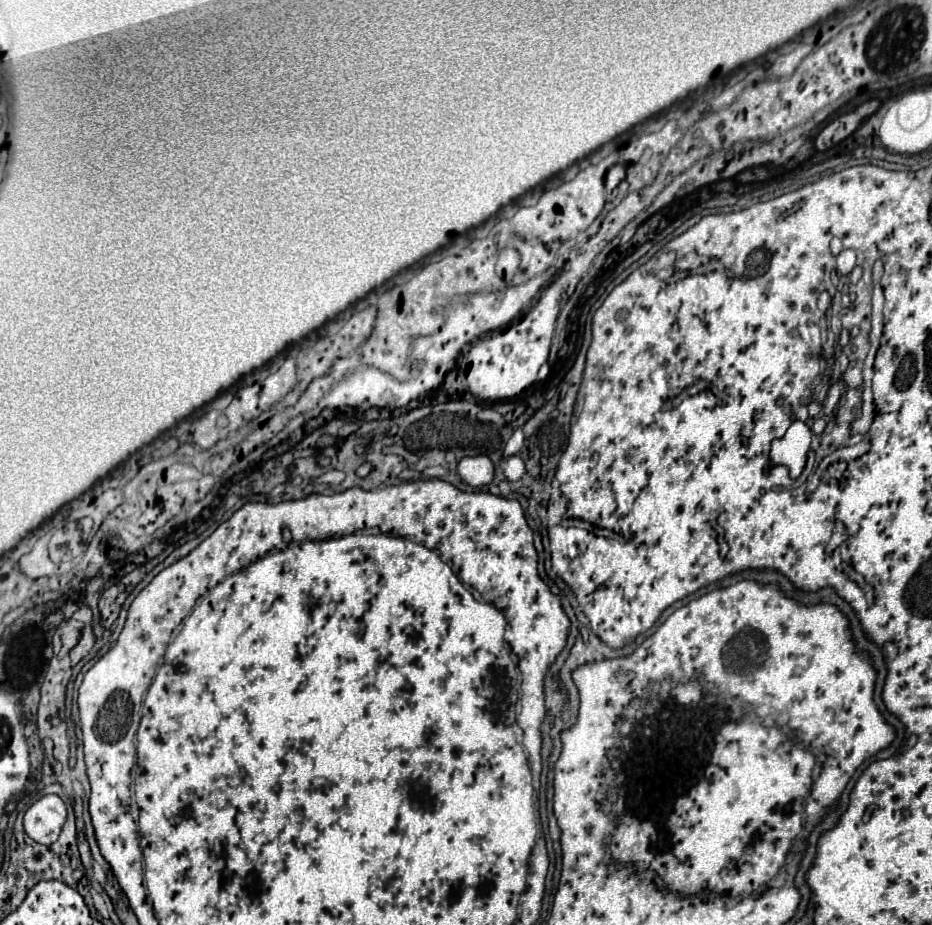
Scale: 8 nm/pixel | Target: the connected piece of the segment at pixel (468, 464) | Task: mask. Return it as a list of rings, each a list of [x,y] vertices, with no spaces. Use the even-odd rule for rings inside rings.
[[[488,456],[462,458],[458,464],[458,476],[470,486],[486,486],[494,478],[494,464]]]

